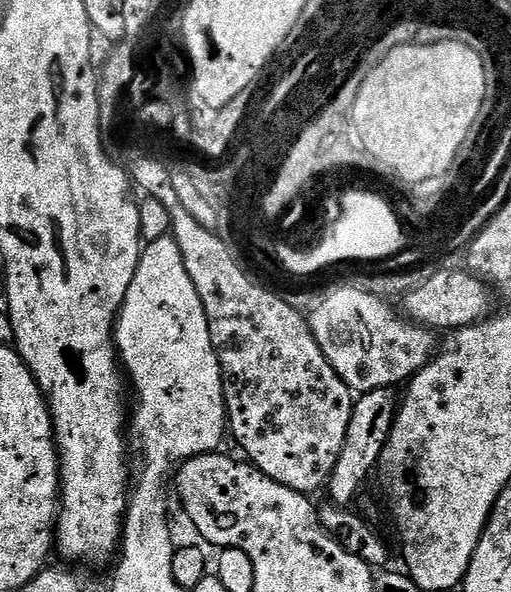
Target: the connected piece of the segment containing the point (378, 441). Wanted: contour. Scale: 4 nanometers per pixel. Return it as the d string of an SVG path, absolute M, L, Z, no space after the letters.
M375 389L369 393L361 393L355 398L352 414L350 415L350 431L346 431L346 443L342 443L342 451L338 455L338 463L334 467L331 477L326 486L327 500L333 505L341 507L351 506L352 500L360 493L360 488L368 481L368 476L373 476L374 470L380 464L380 453L384 444L388 442L388 436L392 430L392 423L398 412L398 397L392 389Z

